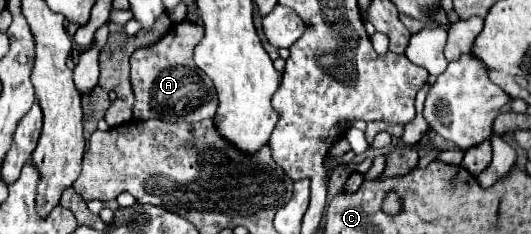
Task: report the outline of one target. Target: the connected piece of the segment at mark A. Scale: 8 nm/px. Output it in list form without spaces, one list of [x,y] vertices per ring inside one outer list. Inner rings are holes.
[[[179,23],[169,29],[155,45],[141,47],[131,55],[131,87],[135,93],[133,117],[139,121],[161,119],[167,123],[195,123],[215,117],[217,93],[213,81],[193,63],[193,49],[203,37],[203,27]]]

